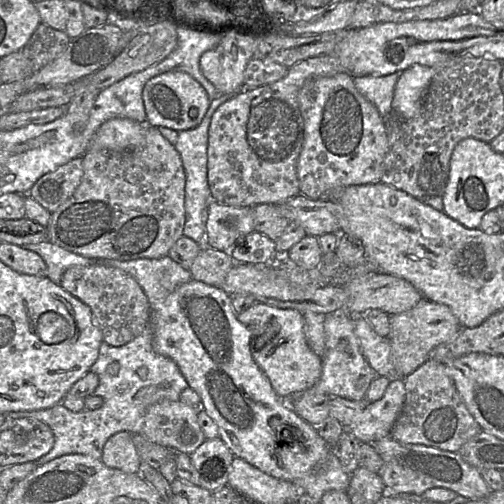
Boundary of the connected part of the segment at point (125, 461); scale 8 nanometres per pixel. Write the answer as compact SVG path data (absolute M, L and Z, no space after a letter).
M121 431L112 435L102 451L102 462L109 468L128 474L140 472L140 457L132 440L132 434Z

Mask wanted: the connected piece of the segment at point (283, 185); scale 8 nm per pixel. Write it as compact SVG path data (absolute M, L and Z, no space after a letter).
M334 54L303 60L288 69L285 77L272 84L243 89L214 112L208 130L207 175L212 200L233 207L281 204L300 194L297 162L304 142L304 120L298 105L298 93L310 79L346 72Z

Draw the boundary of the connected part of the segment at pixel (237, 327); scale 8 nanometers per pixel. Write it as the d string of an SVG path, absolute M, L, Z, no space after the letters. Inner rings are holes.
M191 279L189 282L180 285L177 289L175 289L165 298L158 310L154 310L153 313L151 313L151 325L153 329L152 348L157 354L170 358L177 364L189 387L192 388L200 396L202 408L206 411L209 417L211 417L213 421L217 424L219 429L219 438L224 442L224 444L233 453L235 457L239 457L245 460L250 465L256 467L260 471L274 478L294 482L296 479L304 476L305 474L310 472L314 467L321 464L327 458L330 451L335 450L335 448L330 446L318 434L317 429L313 425L309 424L307 421L301 418L293 410L293 408L289 406L289 404L287 404L280 396L276 394L276 392L272 388L268 377L265 375L265 373L261 370L261 368L257 365L257 363L252 357L250 351L251 333L249 329L247 329L242 323L237 320L231 302L232 296L228 295L223 289L205 284L204 282ZM276 419L279 419L279 422L281 424L284 424L284 426L289 425L291 427L290 430L286 427L280 430L283 438L280 438L276 434ZM295 432L297 433L298 442L294 441L294 439L290 439L291 434L289 433Z

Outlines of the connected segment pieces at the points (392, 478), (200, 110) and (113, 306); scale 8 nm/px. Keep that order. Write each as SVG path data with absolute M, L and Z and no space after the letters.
M392 436L371 443L383 460L383 466L378 474L385 486L395 492L422 495L426 490L442 487L470 500L484 499L492 492L479 469L467 463L458 452L421 444L402 443L394 440Z
M170 71L151 78L142 92L146 124L166 127L177 132L197 127L205 116L211 100L205 89L189 74Z
M103 265L72 266L61 279L60 285L87 304L103 340L119 347L135 339L150 323L150 304L138 282L123 270Z

